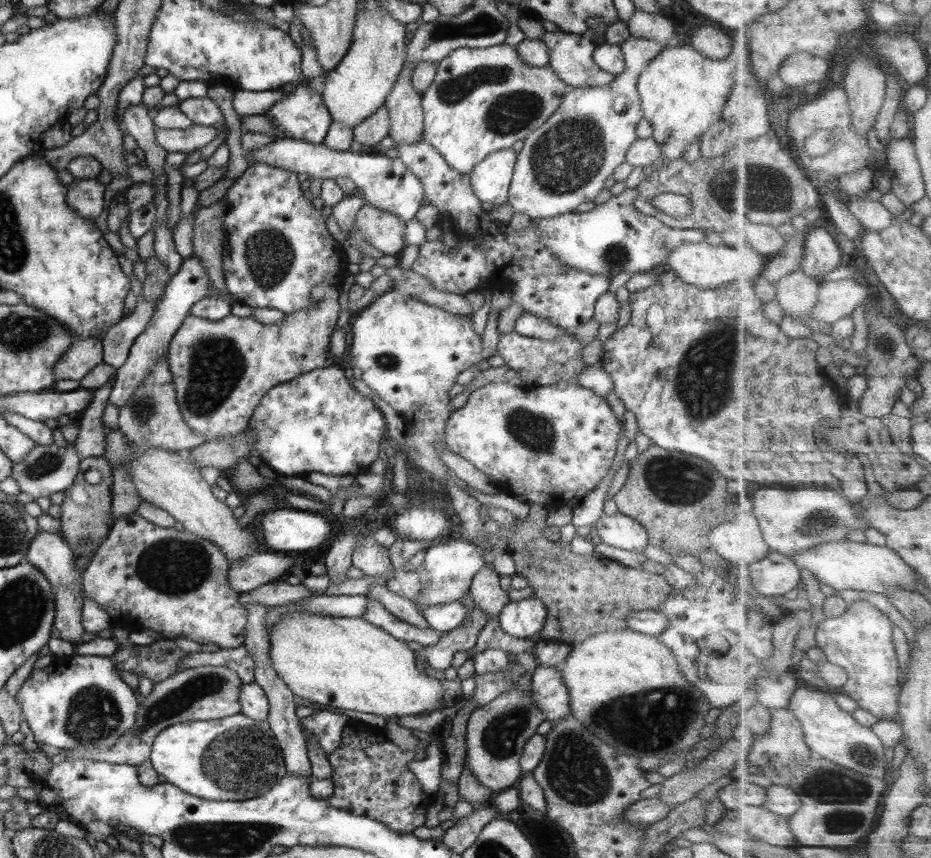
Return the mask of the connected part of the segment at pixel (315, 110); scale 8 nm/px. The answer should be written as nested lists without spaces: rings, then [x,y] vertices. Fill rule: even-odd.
[[[300,83],[294,92],[283,96],[274,107],[266,110],[264,116],[268,117],[278,134],[277,139],[294,139],[310,142],[310,144],[321,144],[332,126],[332,117],[323,102],[323,96],[308,88],[307,83]]]

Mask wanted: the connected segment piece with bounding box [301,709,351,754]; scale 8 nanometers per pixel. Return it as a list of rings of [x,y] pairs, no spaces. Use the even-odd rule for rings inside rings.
[[[316,709],[310,716],[301,719],[302,727],[315,737],[327,754],[339,747],[344,728],[350,722],[348,716],[326,709]]]

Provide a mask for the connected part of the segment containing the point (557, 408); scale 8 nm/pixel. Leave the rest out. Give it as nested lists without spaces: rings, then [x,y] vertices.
[[[562,381],[548,386],[532,386],[520,387],[516,384],[509,383],[492,383],[474,390],[469,395],[468,401],[464,406],[453,411],[446,423],[444,442],[447,447],[458,456],[463,456],[466,460],[472,462],[478,470],[482,470],[487,476],[491,476],[497,480],[499,487],[512,494],[524,496],[529,504],[536,503],[544,508],[548,508],[551,512],[556,511],[560,506],[574,507],[578,506],[581,499],[588,496],[600,484],[602,478],[606,478],[610,468],[612,468],[612,460],[616,456],[616,445],[620,436],[620,421],[616,417],[614,411],[609,406],[607,400],[592,392],[589,388],[584,388],[572,381]]]

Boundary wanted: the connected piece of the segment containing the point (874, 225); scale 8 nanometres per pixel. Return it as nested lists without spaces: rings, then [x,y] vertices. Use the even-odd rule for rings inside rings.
[[[860,197],[848,200],[852,212],[864,224],[868,230],[886,230],[893,225],[894,214],[881,204],[879,201],[870,201],[870,199]]]

